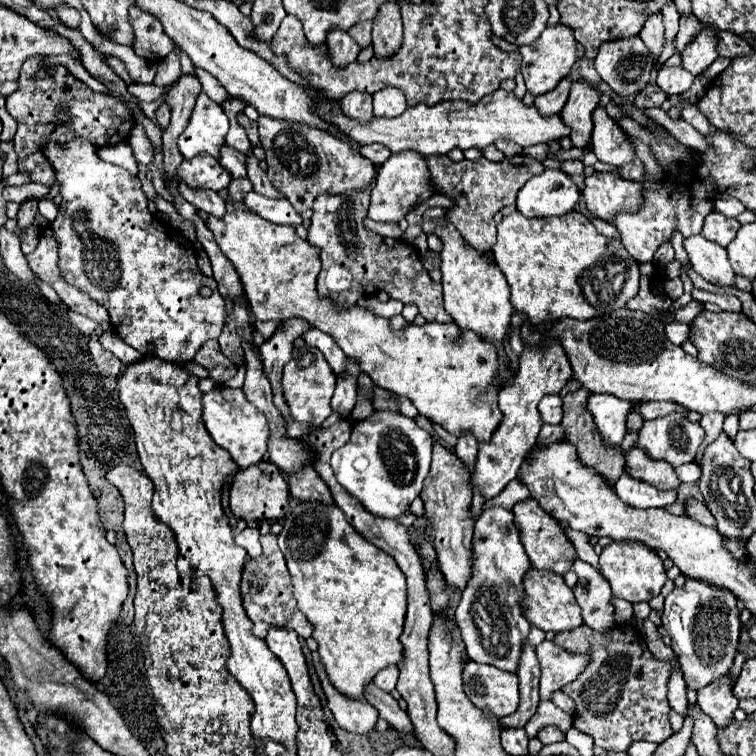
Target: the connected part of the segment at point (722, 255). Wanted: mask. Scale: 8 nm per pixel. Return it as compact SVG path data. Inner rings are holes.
M702 236L684 238L684 250L692 262L692 268L708 282L718 286L734 284L734 270L728 260L728 252L724 246L716 242L708 242Z

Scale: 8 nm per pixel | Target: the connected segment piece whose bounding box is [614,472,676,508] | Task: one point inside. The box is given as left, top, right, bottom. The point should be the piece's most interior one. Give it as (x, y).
(637, 493)

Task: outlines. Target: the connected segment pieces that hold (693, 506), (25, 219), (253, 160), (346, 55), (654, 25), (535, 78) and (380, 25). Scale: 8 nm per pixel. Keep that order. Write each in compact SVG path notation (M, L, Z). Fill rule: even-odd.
M688 498L684 502L686 508L686 516L690 516L696 522L702 522L704 526L712 526L716 528L716 518L712 516L712 512L708 510L708 506L704 504L704 500L696 500L696 498Z
M26 200L18 212L18 230L20 234L26 232L26 228L32 224L34 216L38 212L38 200Z
M248 152L246 158L248 158L248 180L252 182L254 190L256 190L258 194L262 194L262 196L284 200L284 196L282 196L282 194L272 186L272 182L268 180L266 172L258 166L258 158L256 158L252 152Z
M340 30L330 32L326 44L328 44L328 58L330 58L330 62L332 62L336 68L344 68L344 66L352 64L352 62L356 60L356 56L358 56L356 48L360 48L360 46L348 36L348 32L340 32Z
M654 14L646 20L642 32L640 32L640 38L642 42L646 44L646 48L650 50L654 62L658 62L658 56L666 44L664 40L664 24L662 24L662 16L660 14Z
M556 24L556 26L548 26L536 42L522 46L520 54L522 54L522 76L526 82L526 88L532 96L540 96L554 90L556 84L568 76L570 68L576 62L576 40L568 26Z
M382 4L372 28L372 46L374 58L386 60L392 58L402 46L402 16L398 4Z

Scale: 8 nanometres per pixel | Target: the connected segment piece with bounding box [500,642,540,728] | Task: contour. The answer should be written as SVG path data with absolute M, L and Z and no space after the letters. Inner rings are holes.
M524 642L524 656L520 658L520 706L512 716L500 720L502 726L524 726L538 708L538 682L540 682L540 664L536 660L534 648Z

